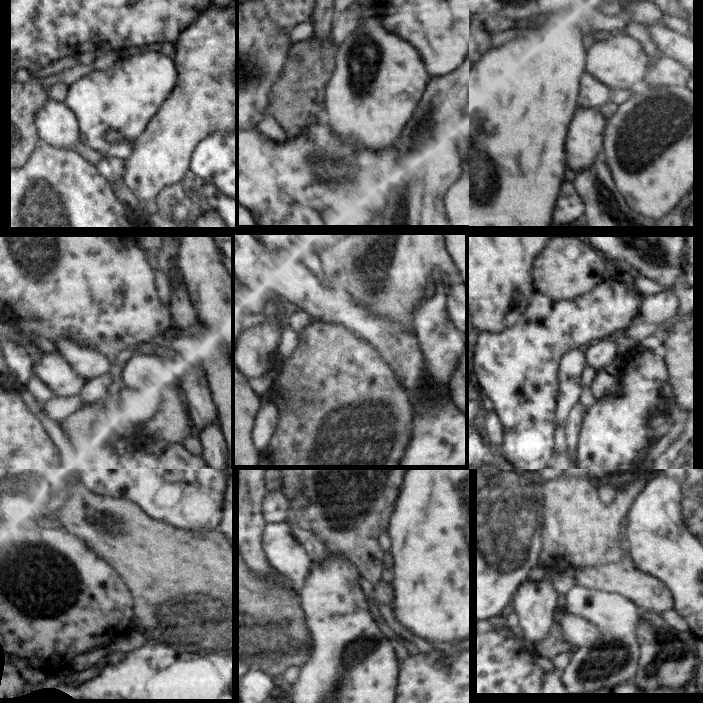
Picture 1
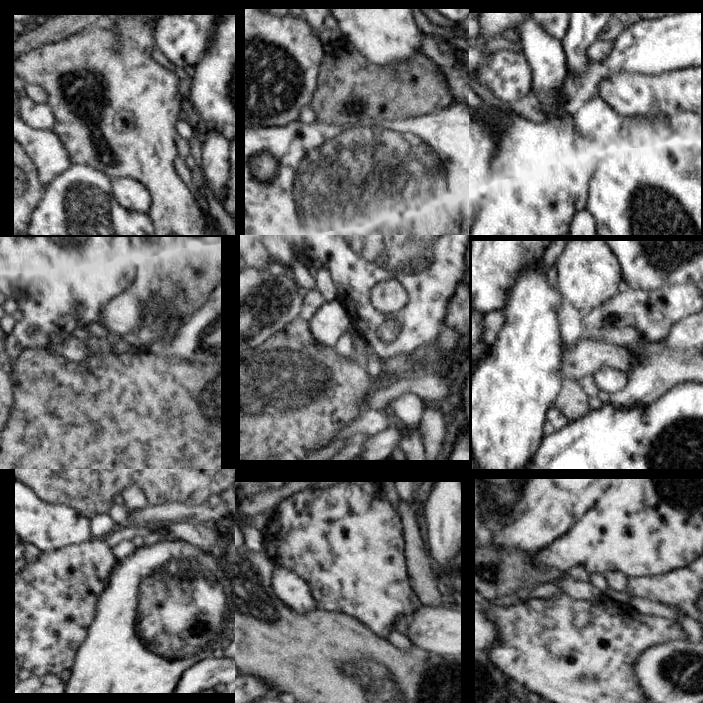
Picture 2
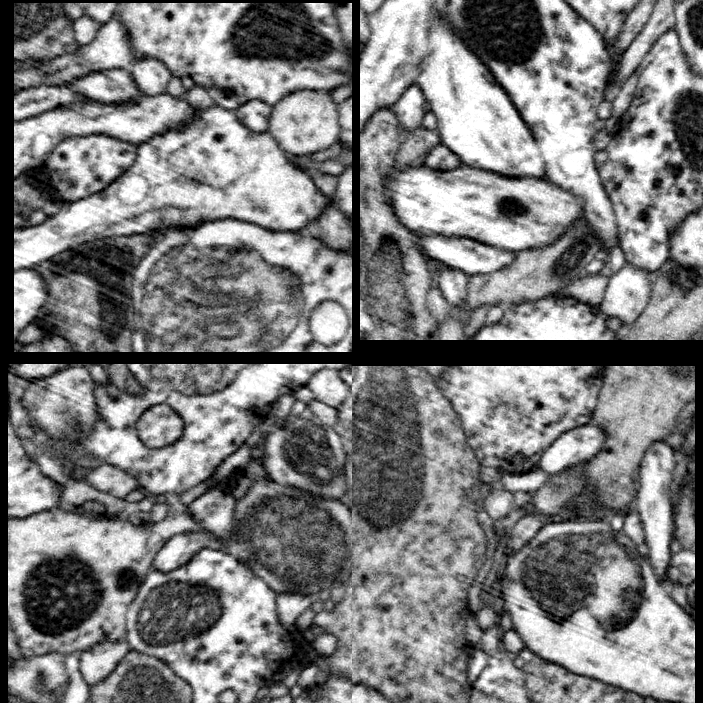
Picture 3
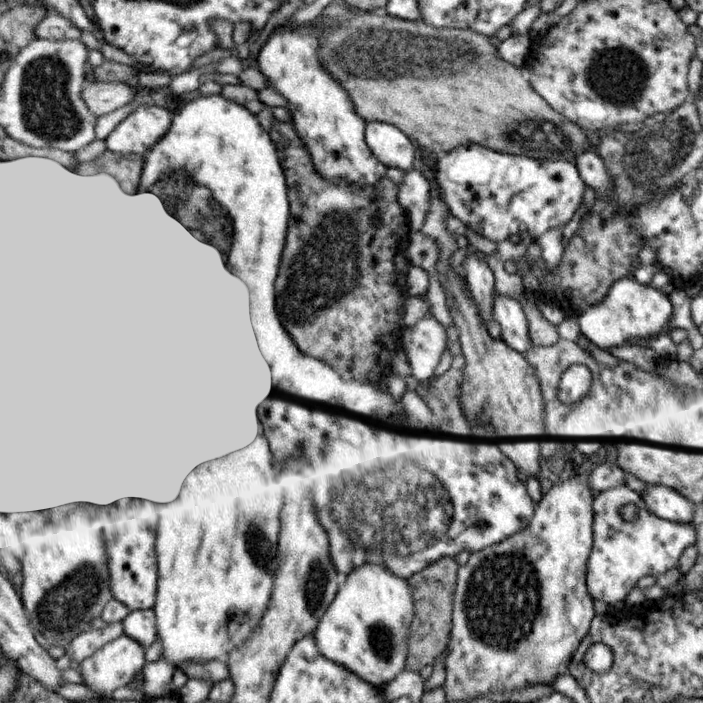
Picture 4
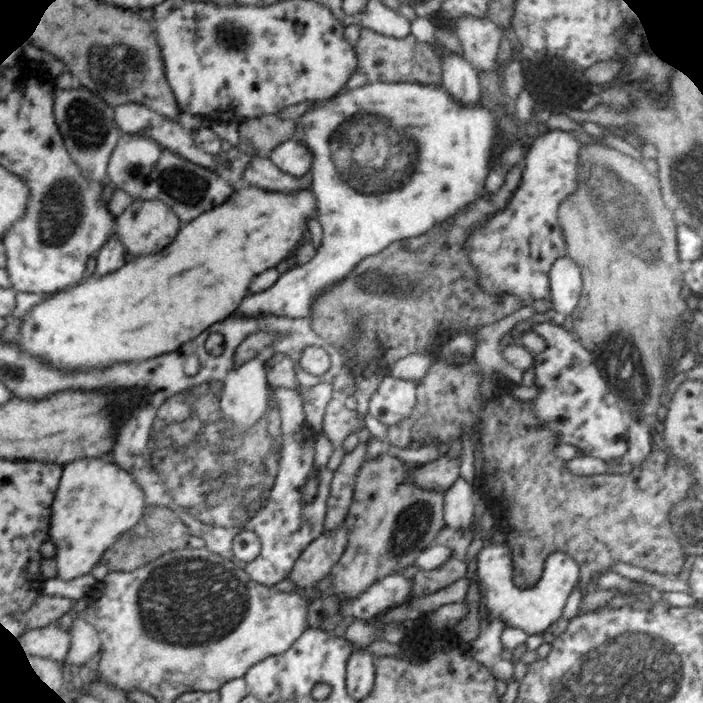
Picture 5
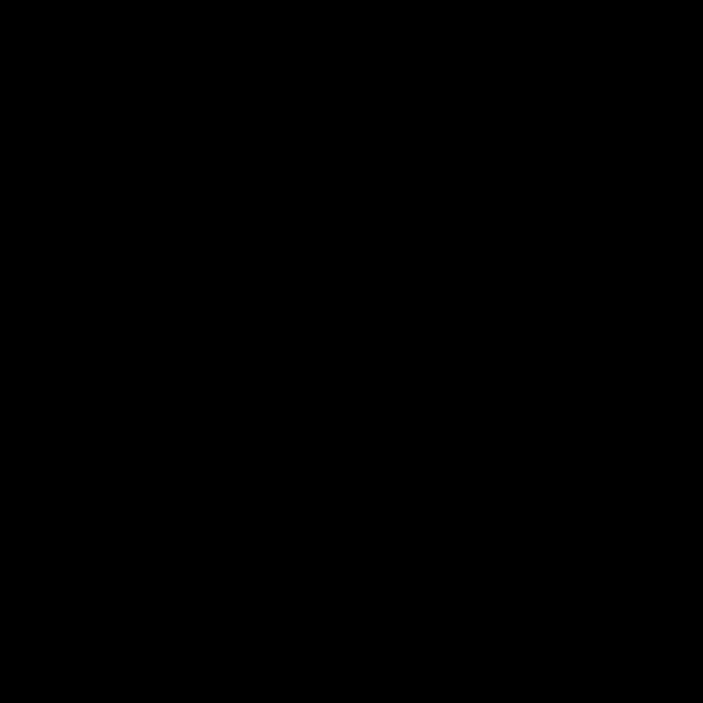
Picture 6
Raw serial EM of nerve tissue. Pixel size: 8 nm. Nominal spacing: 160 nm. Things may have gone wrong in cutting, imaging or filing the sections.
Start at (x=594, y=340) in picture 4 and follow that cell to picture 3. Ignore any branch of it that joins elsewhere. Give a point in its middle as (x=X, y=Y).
(x=215, y=622)

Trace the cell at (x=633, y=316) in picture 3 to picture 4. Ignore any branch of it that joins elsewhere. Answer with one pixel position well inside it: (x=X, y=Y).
(x=101, y=97)

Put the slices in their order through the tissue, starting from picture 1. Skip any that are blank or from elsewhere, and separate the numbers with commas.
1, 4, 5, 2, 3

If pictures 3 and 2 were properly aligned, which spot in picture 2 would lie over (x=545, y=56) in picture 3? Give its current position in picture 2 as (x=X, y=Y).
(x=667, y=514)

